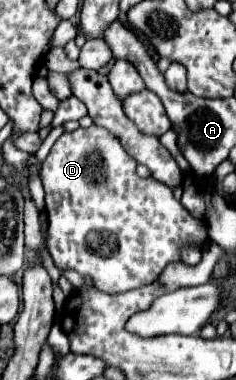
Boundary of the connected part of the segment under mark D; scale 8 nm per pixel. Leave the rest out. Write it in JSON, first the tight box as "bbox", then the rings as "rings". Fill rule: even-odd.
{"bbox":[41,125,209,293],"rings":[[[91,125],[89,129],[75,129],[75,131],[69,131],[69,133],[63,133],[57,143],[51,147],[51,153],[47,155],[43,167],[41,167],[41,179],[43,179],[43,187],[45,187],[45,209],[47,209],[47,217],[49,217],[49,237],[47,237],[47,247],[49,247],[49,253],[57,265],[57,269],[65,271],[65,269],[73,269],[77,271],[79,275],[83,277],[89,277],[93,281],[93,285],[103,291],[103,293],[125,293],[125,291],[131,291],[131,289],[137,289],[137,287],[143,287],[143,285],[149,285],[153,283],[161,271],[169,265],[169,263],[175,263],[175,261],[181,261],[181,249],[187,247],[187,245],[197,245],[201,249],[205,249],[209,245],[209,223],[207,219],[195,219],[175,197],[173,197],[173,191],[169,187],[165,187],[163,183],[155,181],[155,179],[143,179],[143,177],[137,177],[135,173],[135,167],[137,167],[137,161],[123,151],[123,145],[121,141],[109,133],[107,129],[103,127],[97,127],[97,125]]]}

